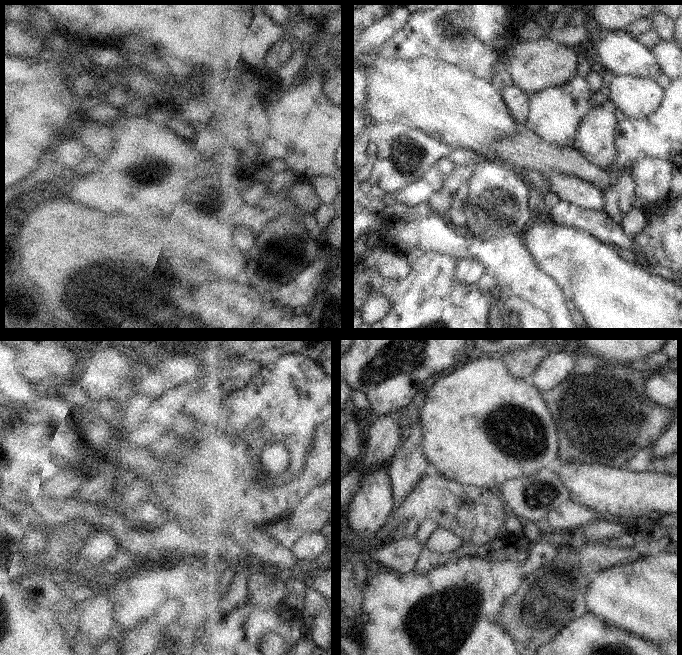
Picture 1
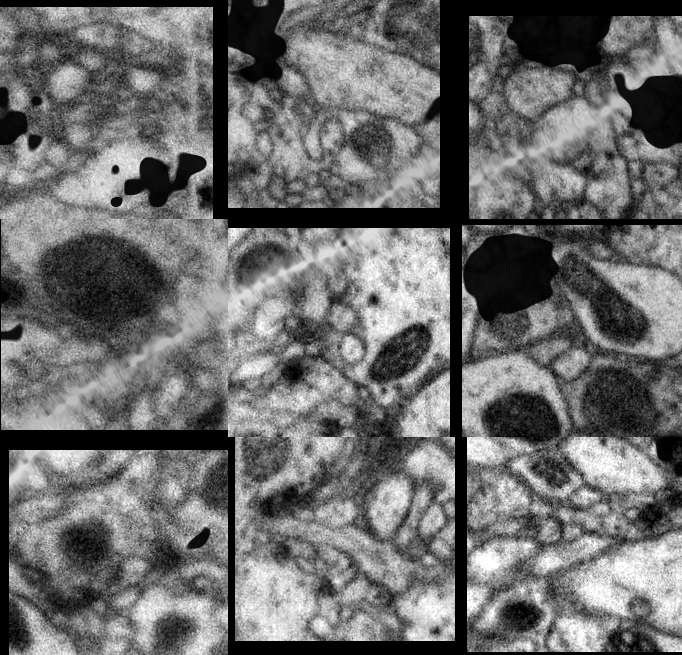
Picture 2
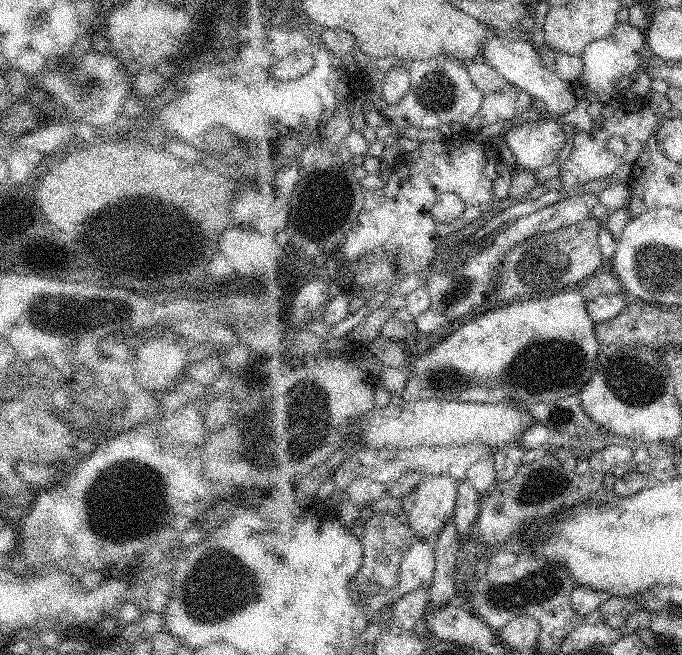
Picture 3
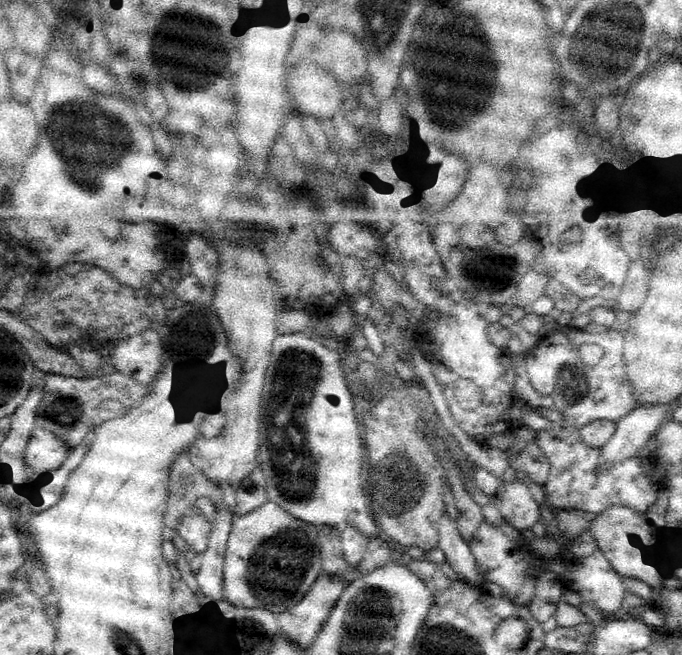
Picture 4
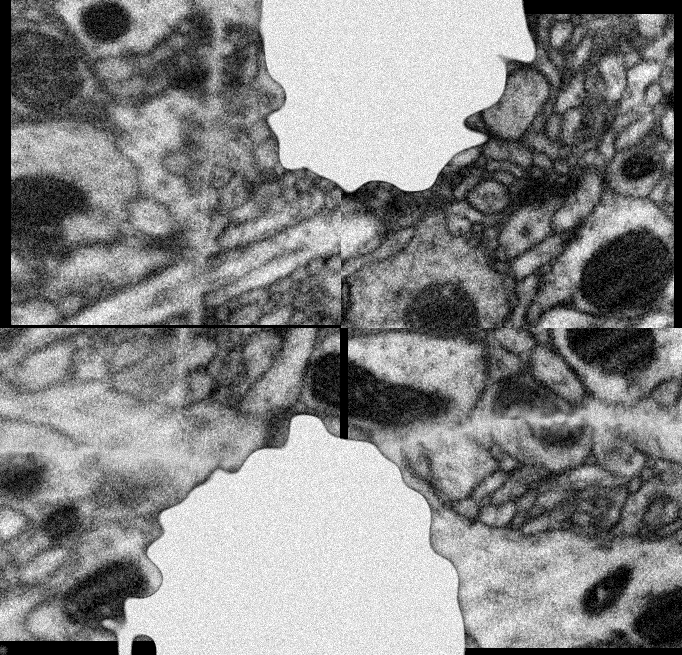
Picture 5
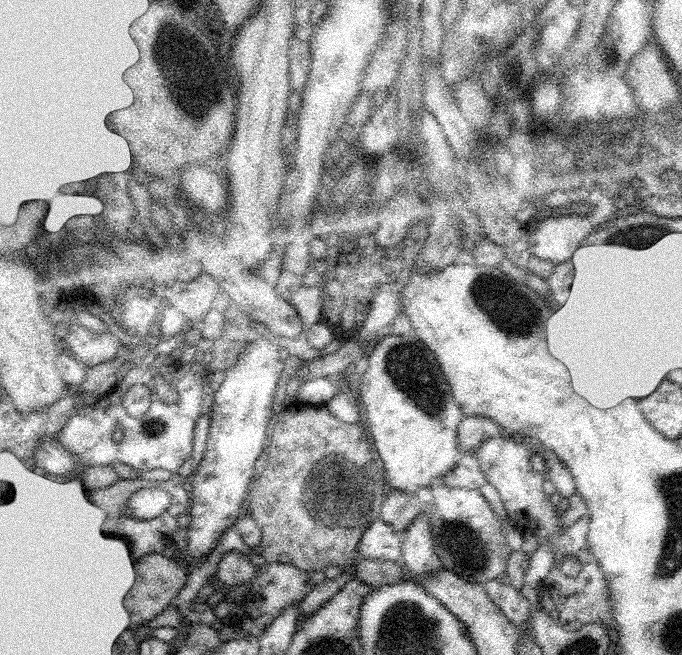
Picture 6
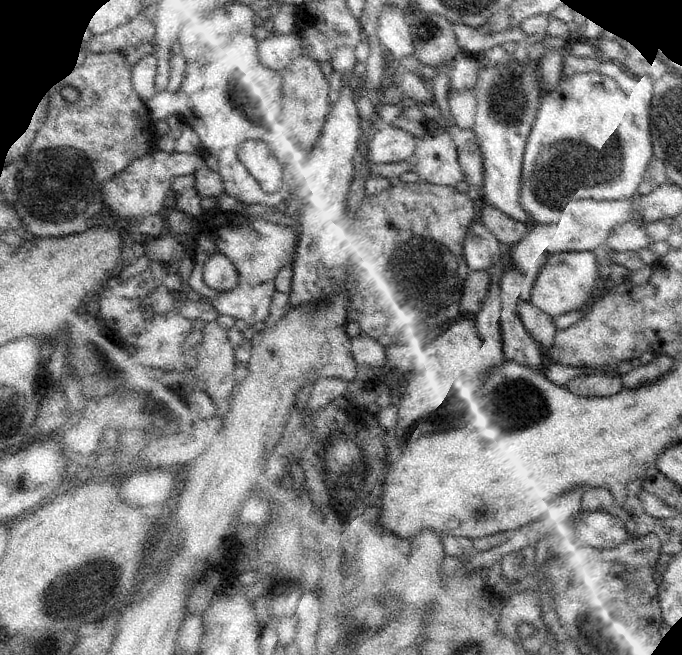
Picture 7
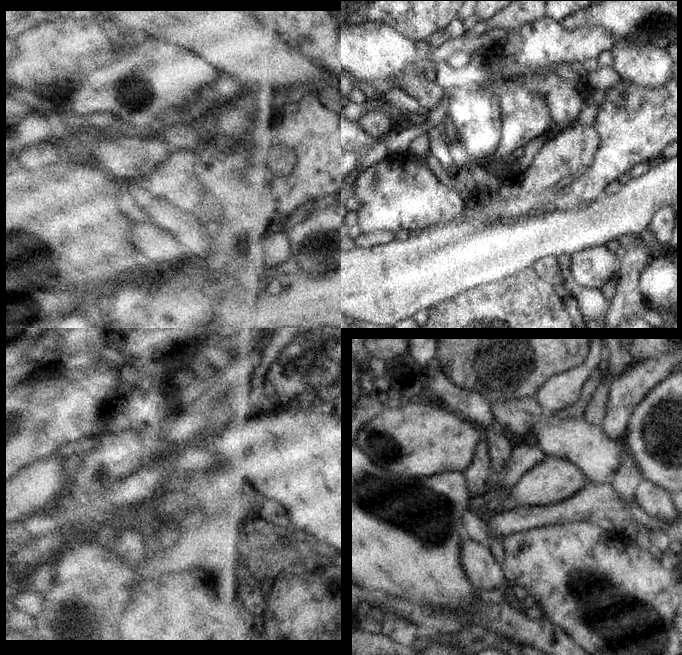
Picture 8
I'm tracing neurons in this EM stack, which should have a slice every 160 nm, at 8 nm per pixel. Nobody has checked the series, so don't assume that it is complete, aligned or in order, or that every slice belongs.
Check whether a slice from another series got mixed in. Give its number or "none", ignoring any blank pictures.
none

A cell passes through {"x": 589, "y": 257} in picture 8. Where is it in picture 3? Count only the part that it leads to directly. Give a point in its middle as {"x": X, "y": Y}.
{"x": 536, "y": 145}

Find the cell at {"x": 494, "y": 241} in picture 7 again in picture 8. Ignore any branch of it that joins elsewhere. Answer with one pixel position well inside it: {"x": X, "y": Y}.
{"x": 564, "y": 391}

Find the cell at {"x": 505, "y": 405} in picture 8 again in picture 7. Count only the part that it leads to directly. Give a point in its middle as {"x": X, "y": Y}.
{"x": 477, "y": 284}

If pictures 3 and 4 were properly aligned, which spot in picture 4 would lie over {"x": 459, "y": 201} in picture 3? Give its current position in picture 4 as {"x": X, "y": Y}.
{"x": 464, "y": 410}

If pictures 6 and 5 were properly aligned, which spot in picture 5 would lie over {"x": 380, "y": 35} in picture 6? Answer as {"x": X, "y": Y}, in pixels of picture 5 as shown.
{"x": 0, "y": 387}

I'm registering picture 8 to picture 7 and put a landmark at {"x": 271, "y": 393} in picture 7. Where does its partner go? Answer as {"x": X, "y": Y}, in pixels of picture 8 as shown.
{"x": 323, "y": 300}

